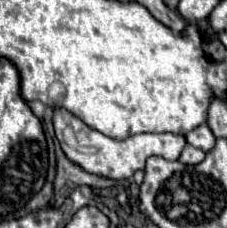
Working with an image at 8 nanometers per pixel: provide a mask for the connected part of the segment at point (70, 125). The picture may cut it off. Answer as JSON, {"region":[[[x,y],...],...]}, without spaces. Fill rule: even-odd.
{"region":[[[63,108],[55,110],[53,126],[55,126],[55,134],[61,142],[63,152],[75,164],[79,164],[83,170],[87,170],[91,174],[97,174],[97,176],[103,176],[103,178],[113,178],[113,180],[131,178],[133,172],[145,168],[145,160],[149,156],[161,156],[161,158],[167,158],[167,160],[177,160],[179,154],[185,148],[185,138],[183,136],[167,134],[167,132],[165,134],[145,132],[145,134],[135,134],[135,136],[129,136],[129,138],[117,142],[117,140],[113,140],[113,138],[109,138],[101,132],[95,132],[83,120],[79,120],[77,116],[73,116],[71,112],[67,112]]]}

